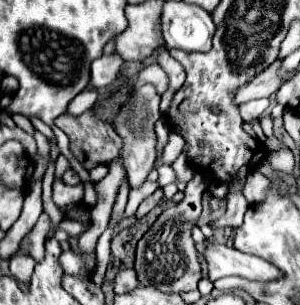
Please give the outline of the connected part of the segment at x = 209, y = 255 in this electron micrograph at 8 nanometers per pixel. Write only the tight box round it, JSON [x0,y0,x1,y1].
[205,243,283,281]

